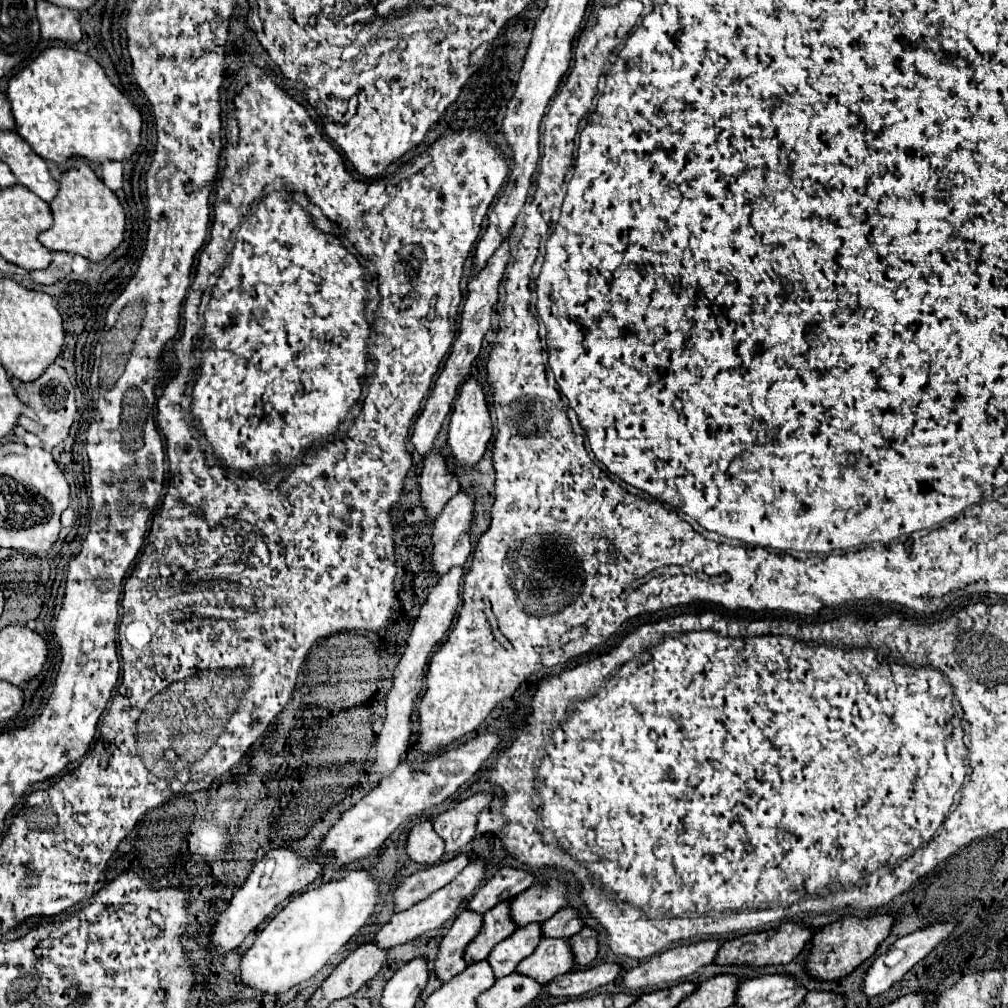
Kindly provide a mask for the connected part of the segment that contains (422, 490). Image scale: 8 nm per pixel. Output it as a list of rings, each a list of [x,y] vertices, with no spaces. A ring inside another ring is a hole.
[[[431,451],[425,457],[425,467],[419,477],[419,505],[425,509],[427,521],[433,521],[457,491],[457,477],[449,471],[445,457]]]

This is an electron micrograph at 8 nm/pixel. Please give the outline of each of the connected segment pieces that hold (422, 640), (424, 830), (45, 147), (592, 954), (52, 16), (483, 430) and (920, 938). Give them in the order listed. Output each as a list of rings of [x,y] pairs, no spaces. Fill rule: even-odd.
[[[453,567],[429,593],[427,601],[421,607],[419,617],[413,623],[411,635],[407,639],[407,649],[403,653],[403,657],[399,659],[395,671],[393,671],[393,687],[385,699],[385,721],[383,721],[383,729],[377,737],[377,755],[373,759],[373,771],[379,777],[387,777],[389,773],[395,771],[395,767],[401,761],[401,753],[407,751],[409,747],[409,737],[413,733],[413,705],[415,701],[421,697],[423,693],[423,685],[425,685],[425,661],[429,661],[431,653],[435,651],[435,647],[439,645],[439,641],[443,639],[443,635],[447,633],[447,629],[453,623],[455,611],[459,607],[459,583],[463,577],[463,569],[461,567]]]
[[[429,821],[419,823],[409,831],[405,851],[411,861],[415,861],[419,865],[435,865],[441,861],[443,849],[445,849],[445,843],[431,829]]]
[[[49,47],[31,65],[21,69],[9,81],[7,97],[17,123],[17,133],[31,149],[53,163],[65,163],[71,157],[87,159],[95,165],[105,161],[127,161],[141,143],[141,113],[135,105],[109,81],[103,67],[89,55],[71,47]]]
[[[583,927],[577,935],[569,939],[569,947],[575,959],[575,965],[585,967],[597,957],[597,931]]]
[[[37,1],[37,17],[41,23],[41,37],[49,41],[79,43],[83,33],[75,11],[57,7],[47,1]]]
[[[469,379],[461,387],[459,399],[455,401],[451,423],[449,423],[449,435],[447,435],[447,445],[451,449],[455,465],[457,467],[473,467],[475,463],[479,463],[483,453],[485,453],[485,449],[487,449],[491,433],[493,433],[493,423],[491,423],[489,407],[485,403],[483,389],[481,389],[481,385],[475,379]]]
[[[951,921],[951,923],[933,923],[933,925],[929,925],[929,927],[921,929],[921,931],[915,931],[915,933],[911,933],[911,935],[907,935],[907,937],[897,939],[897,941],[889,947],[887,953],[879,955],[879,957],[871,963],[871,967],[869,967],[867,973],[865,973],[861,993],[863,993],[865,997],[875,997],[875,995],[881,995],[883,991],[887,991],[887,989],[889,989],[893,983],[897,983],[915,963],[919,963],[929,951],[933,951],[933,947],[935,947],[939,941],[943,941],[953,929],[955,929],[955,921]]]

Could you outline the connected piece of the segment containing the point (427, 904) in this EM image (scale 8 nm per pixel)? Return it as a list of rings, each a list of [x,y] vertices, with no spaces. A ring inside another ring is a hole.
[[[481,859],[471,861],[471,863],[469,863],[451,883],[447,883],[443,889],[439,889],[439,891],[435,891],[433,895],[429,895],[427,899],[415,903],[415,905],[409,907],[407,911],[393,915],[393,917],[375,933],[373,943],[375,943],[377,947],[381,947],[381,949],[391,949],[391,947],[395,947],[395,945],[413,941],[415,937],[419,937],[419,935],[423,935],[423,933],[427,933],[427,931],[431,931],[431,929],[439,929],[441,925],[447,923],[447,919],[451,919],[451,917],[457,913],[457,909],[459,909],[463,903],[467,903],[467,901],[473,897],[473,893],[481,887],[483,875],[485,875],[485,863],[483,863]]]

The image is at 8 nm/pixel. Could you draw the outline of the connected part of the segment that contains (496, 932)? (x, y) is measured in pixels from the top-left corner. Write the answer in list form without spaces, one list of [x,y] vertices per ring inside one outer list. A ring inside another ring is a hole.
[[[509,903],[495,905],[495,909],[487,911],[483,915],[483,925],[481,925],[481,931],[477,933],[475,941],[471,941],[471,945],[467,945],[467,953],[463,955],[467,965],[483,961],[487,957],[487,953],[491,953],[493,947],[497,943],[501,943],[503,939],[507,939],[515,929],[517,929],[517,925],[509,917]]]

